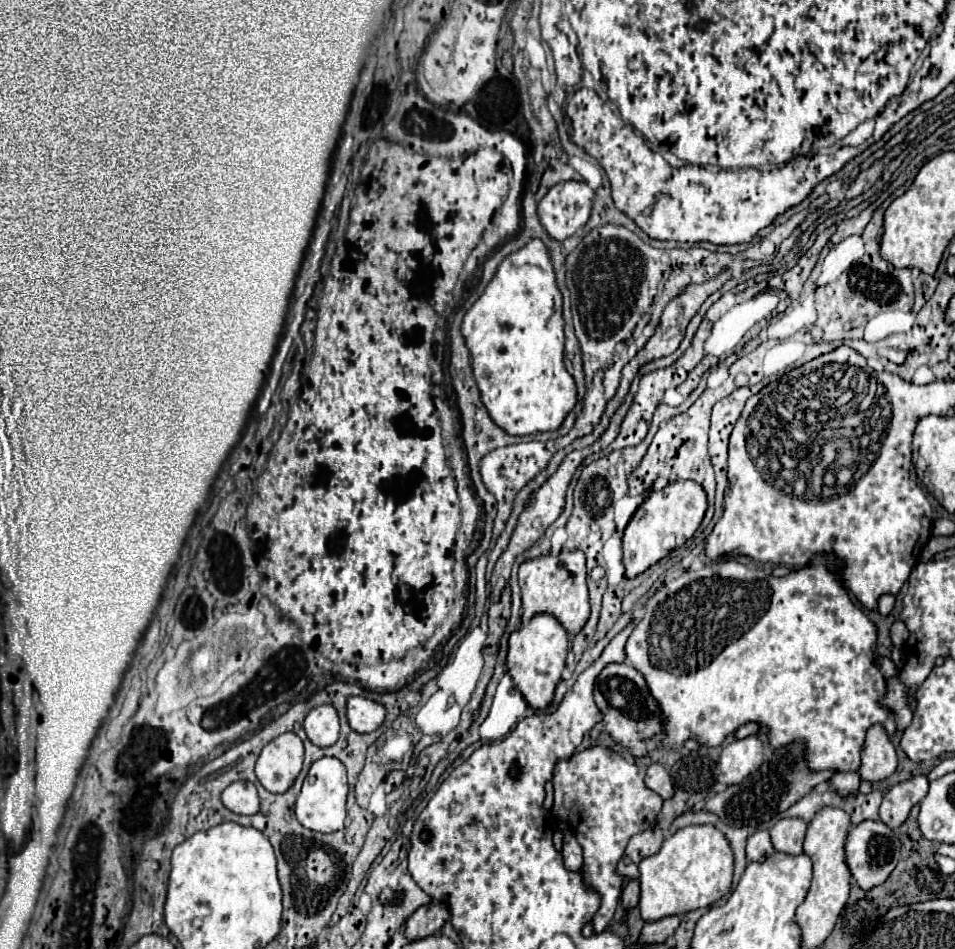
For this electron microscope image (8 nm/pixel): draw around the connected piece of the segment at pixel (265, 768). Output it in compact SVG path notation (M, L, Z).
M285 732L271 740L257 758L255 774L265 790L283 794L291 788L303 766L303 742L297 734Z

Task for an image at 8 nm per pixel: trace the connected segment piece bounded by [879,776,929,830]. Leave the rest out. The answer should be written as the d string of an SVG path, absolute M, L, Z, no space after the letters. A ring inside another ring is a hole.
M913 776L905 782L899 782L883 796L883 802L879 808L881 820L891 830L899 828L907 820L911 808L925 798L927 790L929 790L929 780L925 776Z

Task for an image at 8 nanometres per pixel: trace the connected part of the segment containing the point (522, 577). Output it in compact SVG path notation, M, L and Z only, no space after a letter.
M563 550L559 554L543 554L531 560L525 560L519 566L519 586L521 586L521 618L523 624L531 620L533 614L547 612L553 614L565 630L577 634L589 618L589 598L585 582L585 554L581 550Z

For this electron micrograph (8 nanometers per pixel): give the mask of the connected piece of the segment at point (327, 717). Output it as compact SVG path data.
M323 704L313 708L303 722L307 738L315 746L331 746L339 738L339 718L337 710L331 704Z

